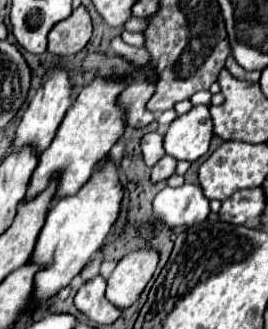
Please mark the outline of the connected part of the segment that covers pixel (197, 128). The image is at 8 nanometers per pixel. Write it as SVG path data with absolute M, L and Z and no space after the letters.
M198 105L192 107L190 113L176 117L166 135L164 135L164 151L176 161L196 161L202 157L212 139L212 119L208 107Z

